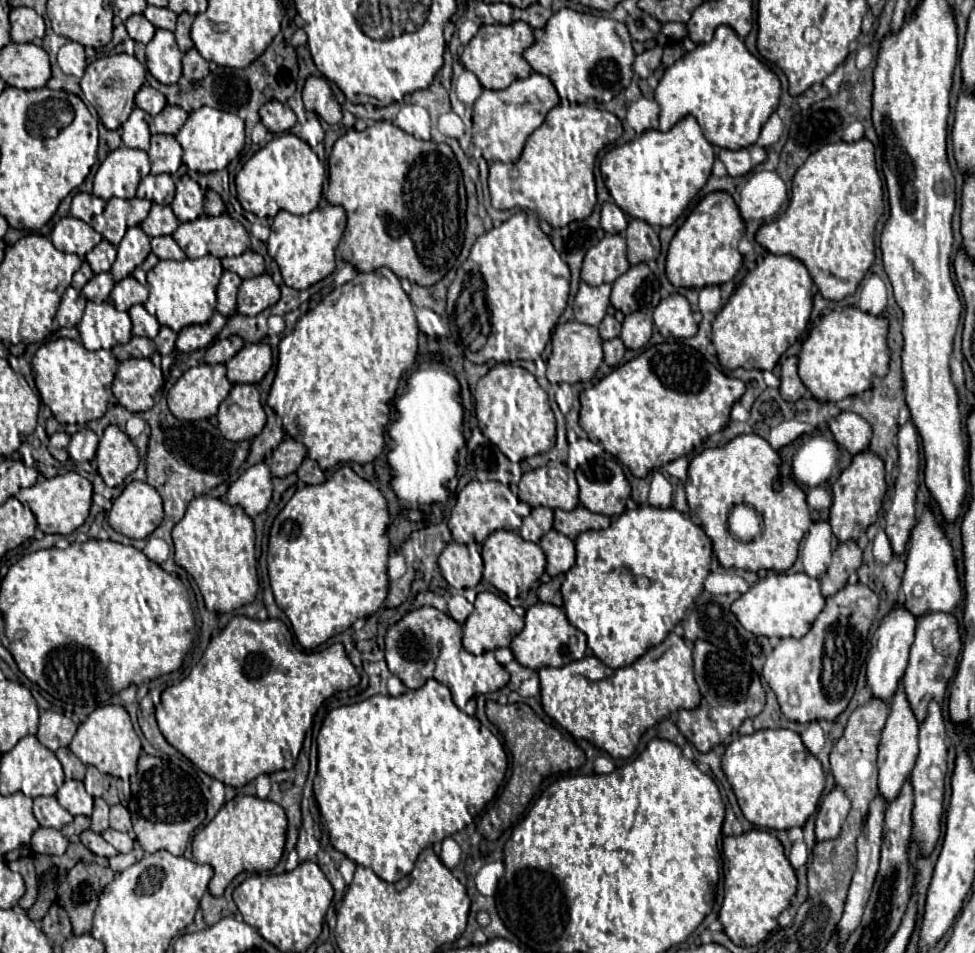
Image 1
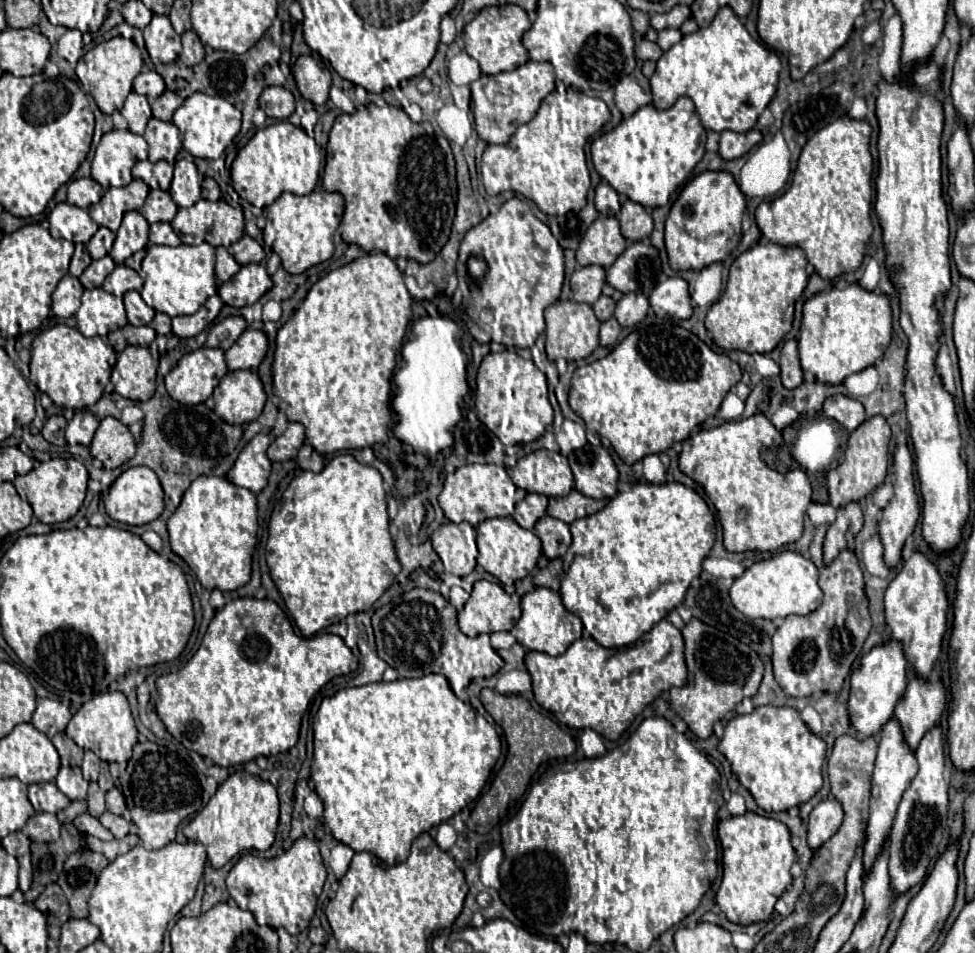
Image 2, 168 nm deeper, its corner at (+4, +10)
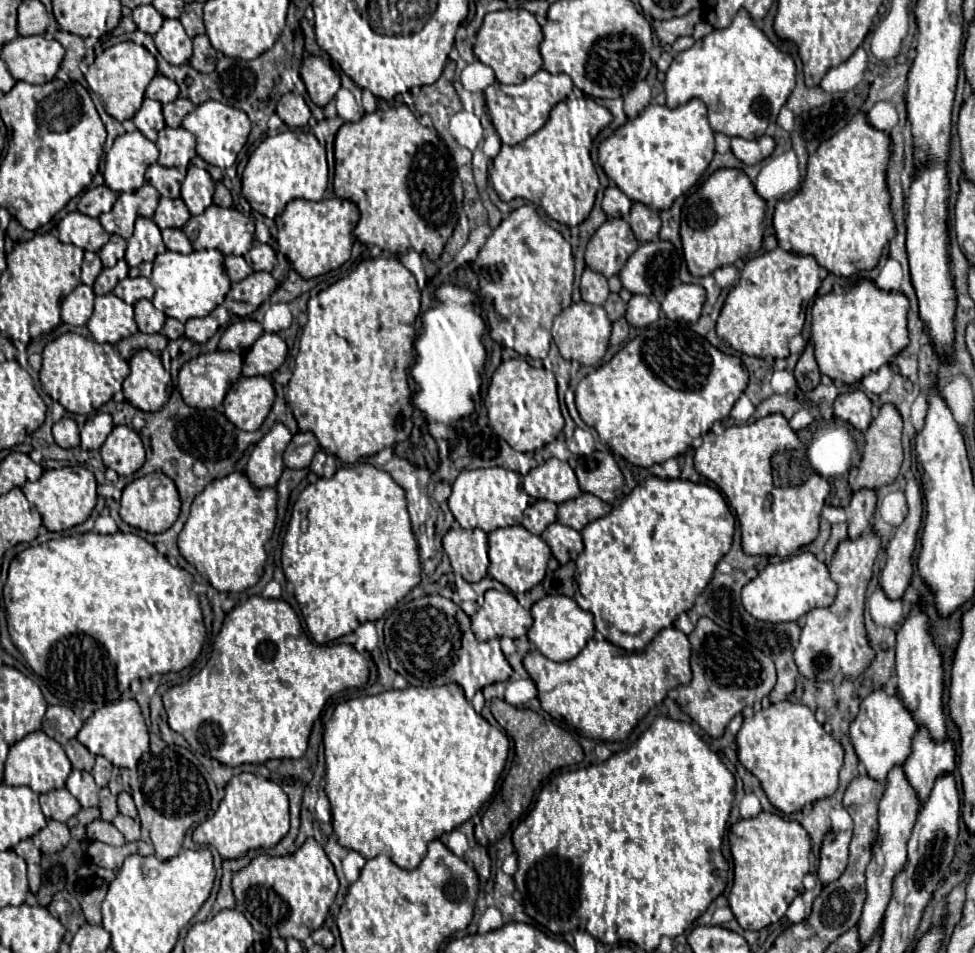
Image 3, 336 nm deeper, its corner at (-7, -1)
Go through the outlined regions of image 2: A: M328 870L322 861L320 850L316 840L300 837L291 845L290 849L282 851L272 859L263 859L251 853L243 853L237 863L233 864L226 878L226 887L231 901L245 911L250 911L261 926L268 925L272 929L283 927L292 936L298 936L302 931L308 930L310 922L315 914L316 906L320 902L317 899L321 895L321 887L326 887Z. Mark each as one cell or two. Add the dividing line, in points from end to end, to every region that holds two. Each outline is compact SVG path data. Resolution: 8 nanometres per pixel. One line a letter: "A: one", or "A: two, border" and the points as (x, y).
A: one

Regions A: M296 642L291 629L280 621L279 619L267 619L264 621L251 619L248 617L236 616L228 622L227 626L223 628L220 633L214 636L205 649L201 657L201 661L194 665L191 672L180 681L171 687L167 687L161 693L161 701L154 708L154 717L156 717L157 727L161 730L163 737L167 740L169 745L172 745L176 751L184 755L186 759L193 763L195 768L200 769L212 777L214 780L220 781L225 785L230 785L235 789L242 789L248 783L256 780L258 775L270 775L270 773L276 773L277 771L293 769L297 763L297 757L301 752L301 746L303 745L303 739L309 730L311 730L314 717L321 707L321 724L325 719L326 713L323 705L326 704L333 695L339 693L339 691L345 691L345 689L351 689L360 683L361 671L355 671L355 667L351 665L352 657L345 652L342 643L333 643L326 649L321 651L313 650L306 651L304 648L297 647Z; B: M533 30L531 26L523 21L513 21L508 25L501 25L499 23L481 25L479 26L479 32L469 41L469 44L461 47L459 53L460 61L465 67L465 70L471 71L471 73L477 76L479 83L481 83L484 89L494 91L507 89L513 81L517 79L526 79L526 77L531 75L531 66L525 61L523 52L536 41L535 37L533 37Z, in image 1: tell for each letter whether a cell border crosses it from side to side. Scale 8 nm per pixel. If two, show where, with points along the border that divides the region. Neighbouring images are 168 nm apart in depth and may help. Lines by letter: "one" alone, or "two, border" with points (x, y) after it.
A: one
B: one

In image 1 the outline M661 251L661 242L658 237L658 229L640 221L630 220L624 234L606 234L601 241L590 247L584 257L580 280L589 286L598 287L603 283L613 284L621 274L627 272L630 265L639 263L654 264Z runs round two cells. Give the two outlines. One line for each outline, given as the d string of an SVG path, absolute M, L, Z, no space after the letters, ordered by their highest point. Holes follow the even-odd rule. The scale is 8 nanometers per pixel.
M630 220L626 231L626 255L630 265L639 263L654 264L661 251L658 229L640 221Z
M606 234L601 241L590 247L584 257L580 280L589 286L613 284L629 269L624 234Z

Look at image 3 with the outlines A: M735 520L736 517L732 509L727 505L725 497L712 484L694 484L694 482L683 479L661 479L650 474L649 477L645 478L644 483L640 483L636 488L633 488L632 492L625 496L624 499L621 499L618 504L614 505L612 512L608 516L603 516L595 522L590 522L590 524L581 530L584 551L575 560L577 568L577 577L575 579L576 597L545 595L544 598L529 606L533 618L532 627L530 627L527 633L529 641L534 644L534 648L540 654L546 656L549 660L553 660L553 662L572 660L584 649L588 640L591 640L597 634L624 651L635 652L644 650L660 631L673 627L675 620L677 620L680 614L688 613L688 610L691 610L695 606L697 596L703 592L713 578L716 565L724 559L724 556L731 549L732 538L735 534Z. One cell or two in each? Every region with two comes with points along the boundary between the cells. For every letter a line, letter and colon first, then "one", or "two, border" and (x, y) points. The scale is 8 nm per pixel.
A: two, border (574, 598), (574, 601), (592, 616), (596, 634)

